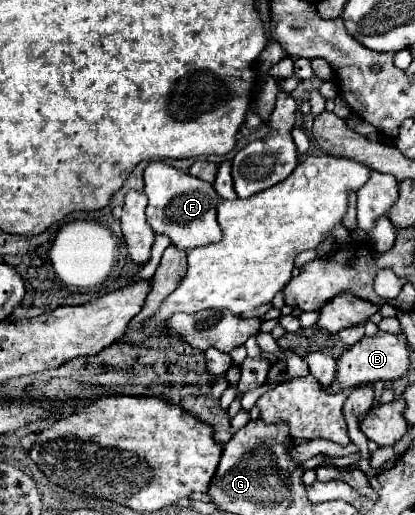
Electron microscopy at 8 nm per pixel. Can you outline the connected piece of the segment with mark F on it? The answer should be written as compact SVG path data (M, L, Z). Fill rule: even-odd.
M149 162L149 166L145 168L145 194L149 198L147 204L147 224L153 228L155 234L165 234L171 238L171 244L179 250L193 250L199 246L207 246L207 244L215 244L223 238L223 230L219 228L217 222L217 204L219 204L219 194L215 192L215 188L209 182L203 182L183 170L177 170L165 162Z

